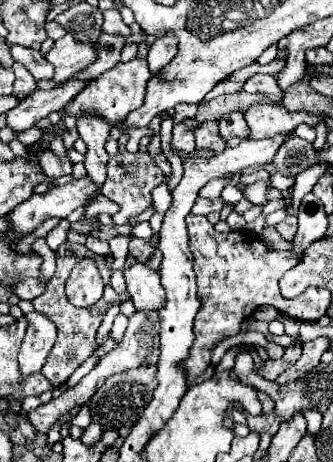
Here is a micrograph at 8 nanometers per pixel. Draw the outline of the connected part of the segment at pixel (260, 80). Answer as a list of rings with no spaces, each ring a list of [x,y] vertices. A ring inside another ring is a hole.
[[[252,75],[244,83],[244,91],[262,91],[272,97],[280,97],[282,89],[276,85],[276,79],[272,75]]]

